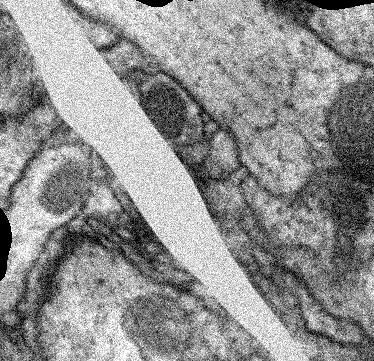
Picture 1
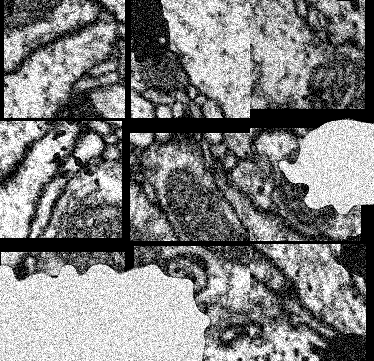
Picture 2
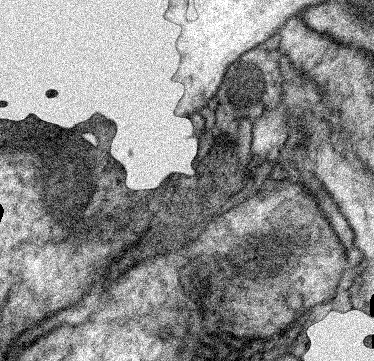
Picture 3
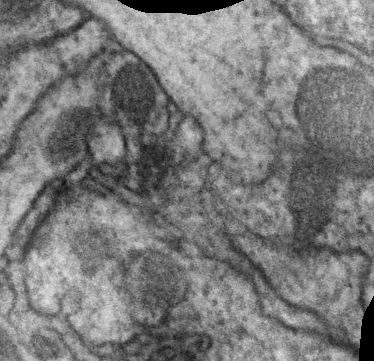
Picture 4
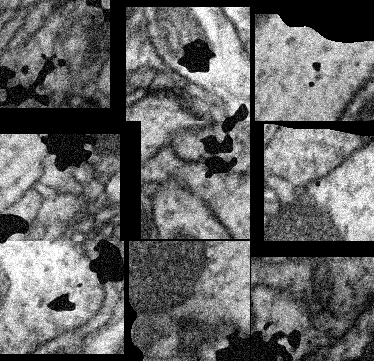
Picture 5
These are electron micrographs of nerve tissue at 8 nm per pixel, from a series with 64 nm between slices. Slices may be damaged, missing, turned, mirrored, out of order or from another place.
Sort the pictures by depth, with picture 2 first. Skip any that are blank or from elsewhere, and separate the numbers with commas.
2, 3, 4, 1, 5

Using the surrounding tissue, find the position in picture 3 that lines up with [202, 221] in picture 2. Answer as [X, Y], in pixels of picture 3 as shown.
[183, 217]

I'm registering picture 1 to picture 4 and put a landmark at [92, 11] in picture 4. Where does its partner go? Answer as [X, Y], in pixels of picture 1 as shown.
[119, 34]

